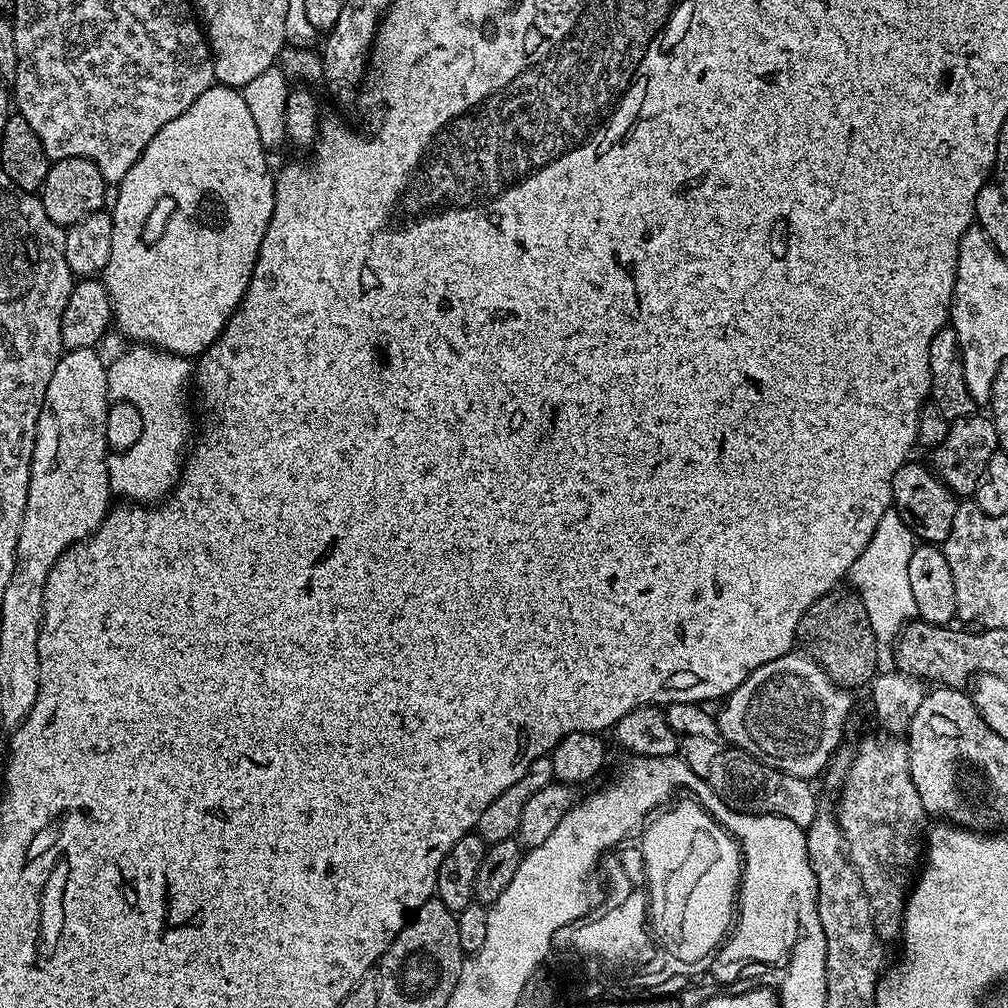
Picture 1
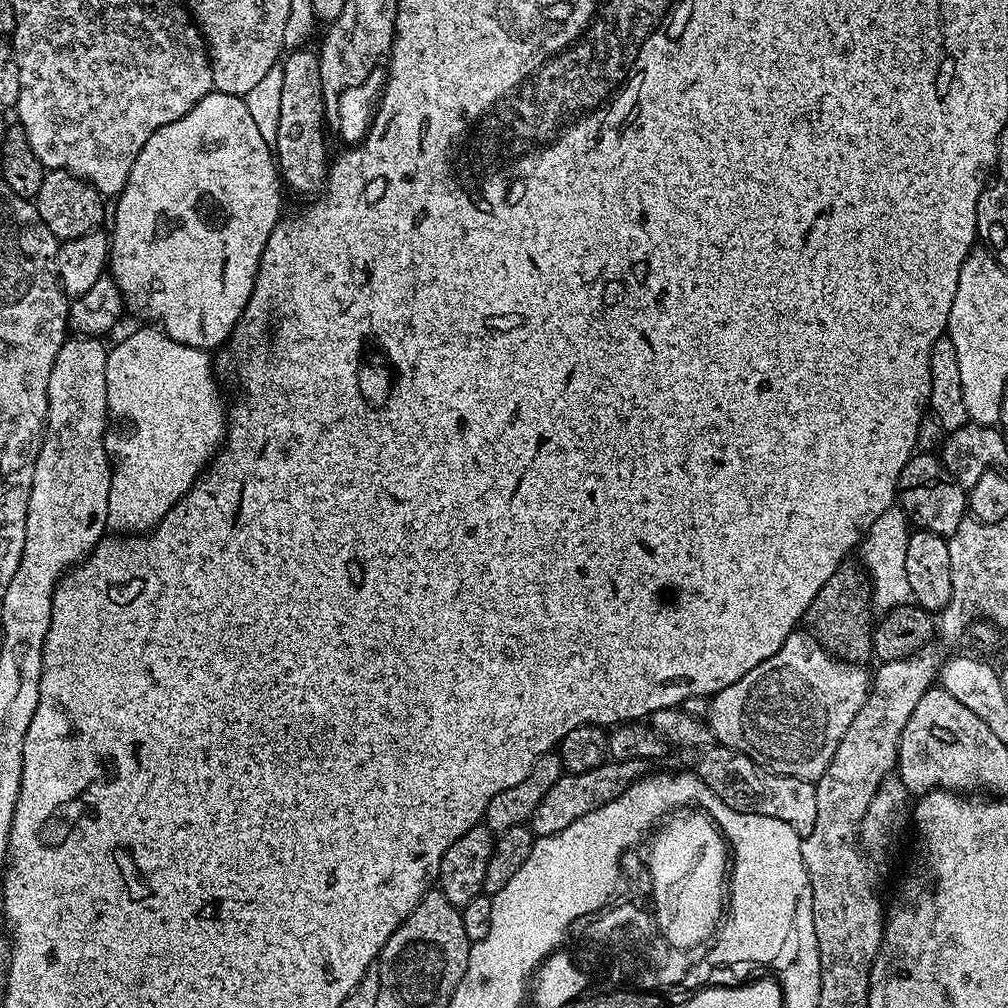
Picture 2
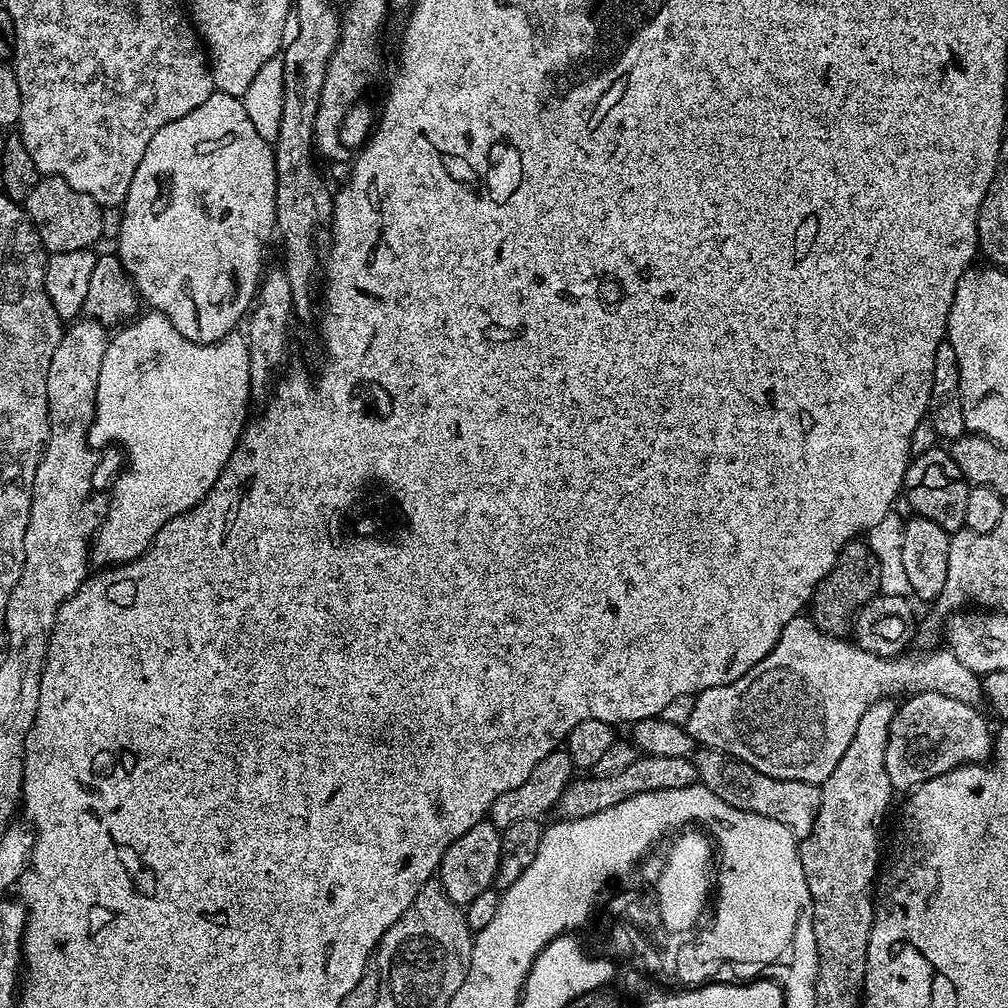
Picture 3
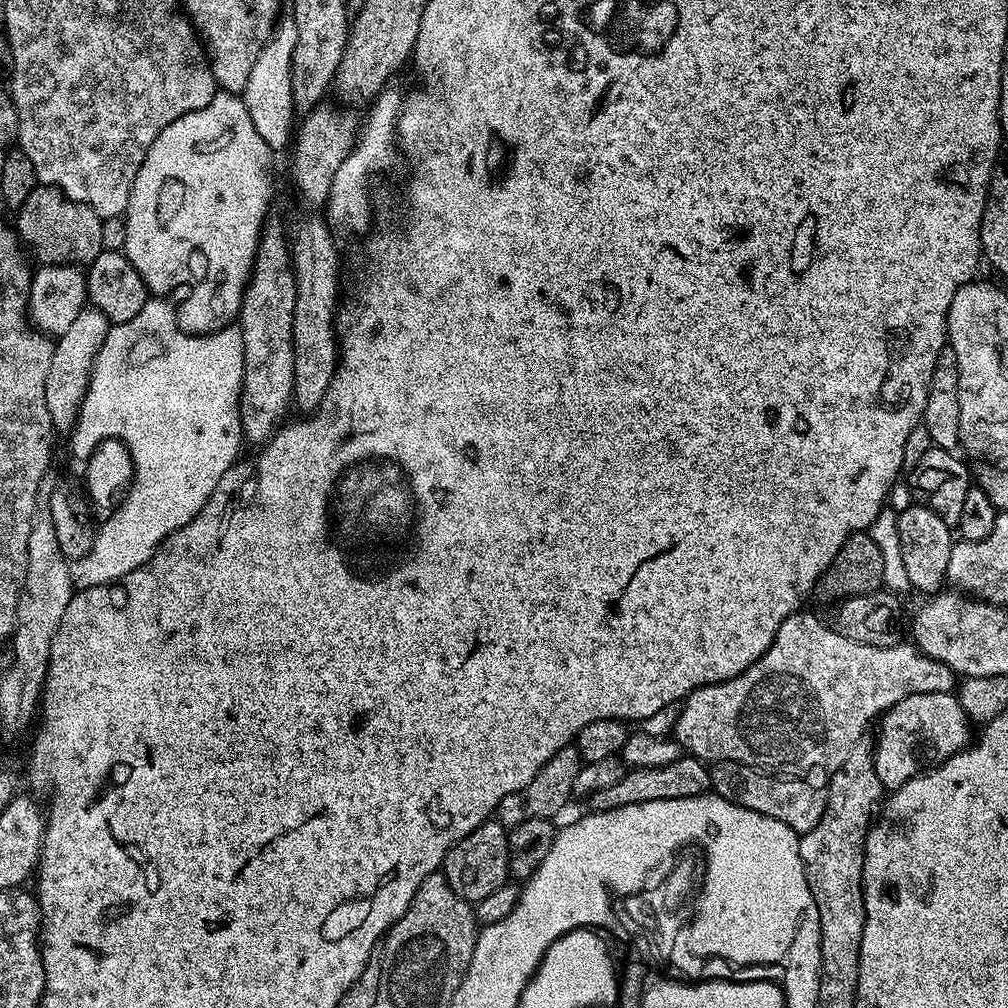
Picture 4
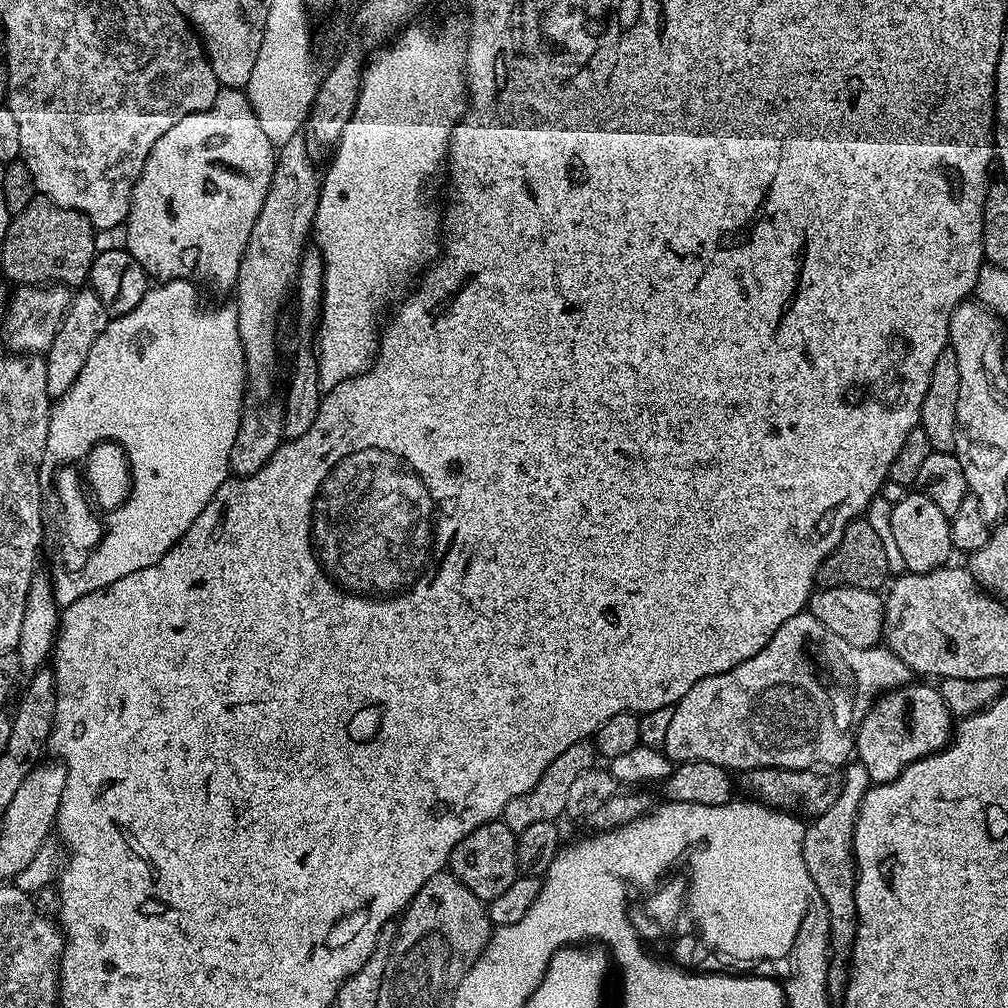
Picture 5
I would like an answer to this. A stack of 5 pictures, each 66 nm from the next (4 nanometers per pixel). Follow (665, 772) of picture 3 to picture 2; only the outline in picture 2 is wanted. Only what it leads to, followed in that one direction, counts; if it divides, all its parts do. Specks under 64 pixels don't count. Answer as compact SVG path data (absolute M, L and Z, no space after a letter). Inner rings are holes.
M609 759L594 770L569 772L560 776L558 782L554 782L554 786L550 786L550 790L544 795L542 802L538 802L538 806L532 814L530 827L533 837L549 836L558 834L558 830L566 830L566 826L570 826L570 822L590 814L590 810L598 810L598 806L602 806L606 802L614 802L614 798L618 798L618 794L625 792L635 780L647 775L649 770L650 764L647 760Z

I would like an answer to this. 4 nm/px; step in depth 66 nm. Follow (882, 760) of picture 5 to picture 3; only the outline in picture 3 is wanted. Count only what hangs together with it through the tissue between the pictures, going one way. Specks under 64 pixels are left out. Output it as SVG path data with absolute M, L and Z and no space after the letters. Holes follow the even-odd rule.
M917 692L905 700L908 701L896 709L886 746L886 774L890 774L897 793L907 794L930 778L938 778L938 774L946 774L964 764L979 764L991 757L993 733L988 733L987 722L973 705L933 692Z

